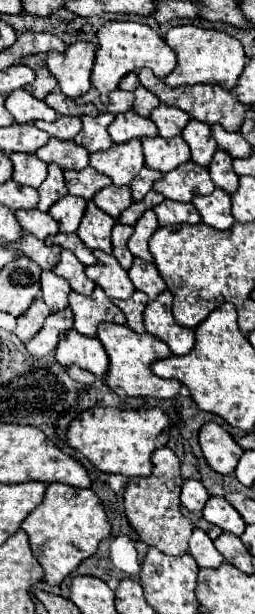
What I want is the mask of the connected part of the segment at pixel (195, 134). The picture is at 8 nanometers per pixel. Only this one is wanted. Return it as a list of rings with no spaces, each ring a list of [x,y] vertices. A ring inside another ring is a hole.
[[[190,120],[188,126],[182,130],[182,138],[188,142],[192,150],[192,160],[200,166],[208,166],[214,152],[218,150],[218,144],[212,138],[210,126],[198,120]]]

